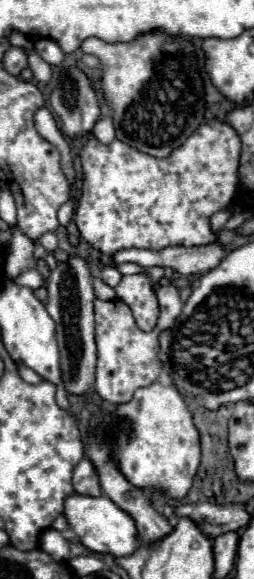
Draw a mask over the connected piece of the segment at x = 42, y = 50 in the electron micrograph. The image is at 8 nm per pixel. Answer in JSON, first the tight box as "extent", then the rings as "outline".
{"extent":[34,38,64,66],"outline":[[[40,38],[40,40],[36,40],[34,48],[36,48],[36,52],[38,52],[48,64],[52,64],[52,66],[56,66],[56,64],[60,64],[60,62],[64,60],[64,52],[60,50],[60,46],[58,46],[54,40]]]}

